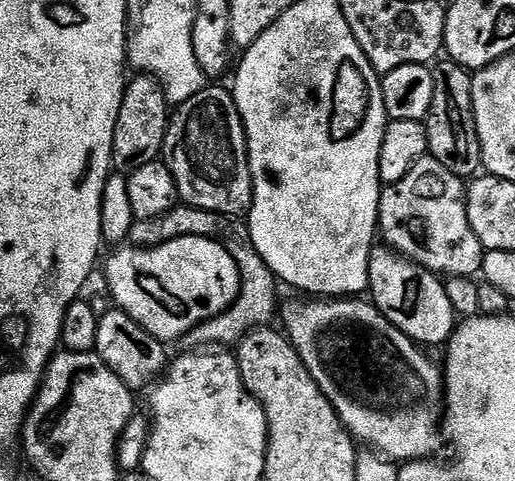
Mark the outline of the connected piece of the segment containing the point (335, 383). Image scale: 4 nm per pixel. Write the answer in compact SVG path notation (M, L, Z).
M311 299L308 305L291 305L283 313L283 321L287 324L285 328L285 336L290 341L292 347L297 351L297 355L303 361L303 366L309 371L309 375L313 375L313 379L317 383L317 387L325 395L325 399L329 399L329 403L335 409L340 419L343 420L343 426L347 428L348 433L356 442L362 443L364 446L370 447L372 450L378 451L382 456L390 459L395 463L406 463L416 459L423 459L428 456L427 453L435 445L435 431L441 427L441 408L445 403L445 383L441 378L440 366L435 366L429 358L426 357L424 350L416 345L414 341L410 341L401 330L393 323L389 323L389 319L385 319L385 315L381 315L381 311L367 299Z

